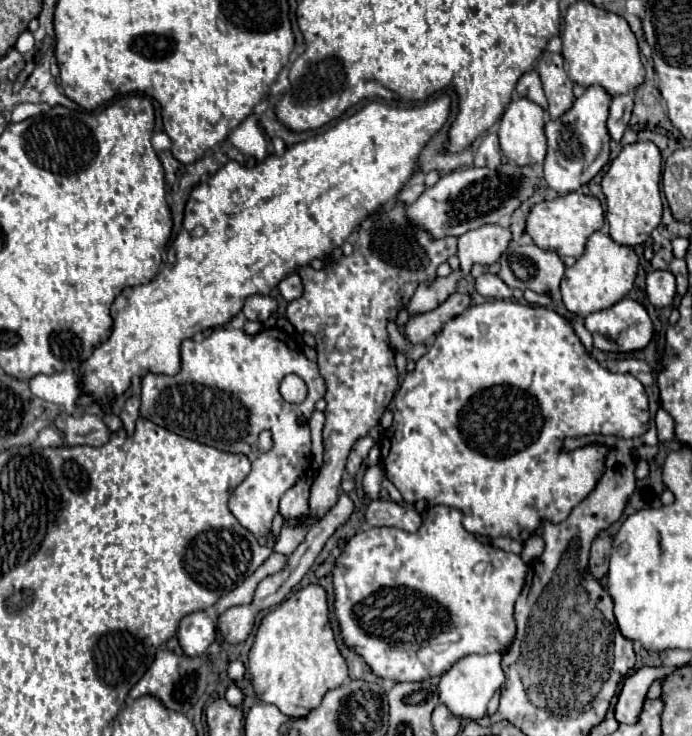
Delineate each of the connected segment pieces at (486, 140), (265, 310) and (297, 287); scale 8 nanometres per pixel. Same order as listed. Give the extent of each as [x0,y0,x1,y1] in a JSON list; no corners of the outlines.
[[475,134,501,168],[243,294,277,322],[279,274,303,302]]

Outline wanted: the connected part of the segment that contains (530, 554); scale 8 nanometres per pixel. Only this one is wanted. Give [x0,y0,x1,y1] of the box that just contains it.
[523,534,545,562]

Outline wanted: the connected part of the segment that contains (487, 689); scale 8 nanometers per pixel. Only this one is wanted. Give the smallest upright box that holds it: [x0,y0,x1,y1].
[439,654,505,720]

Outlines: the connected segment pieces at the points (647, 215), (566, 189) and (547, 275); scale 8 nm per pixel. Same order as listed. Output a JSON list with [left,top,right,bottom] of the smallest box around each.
[[601,142,661,246],[545,86,611,194],[499,244,565,294]]

